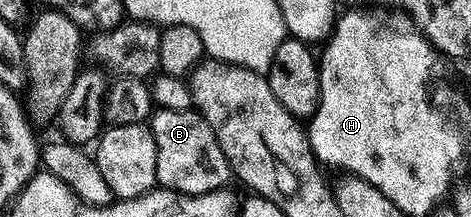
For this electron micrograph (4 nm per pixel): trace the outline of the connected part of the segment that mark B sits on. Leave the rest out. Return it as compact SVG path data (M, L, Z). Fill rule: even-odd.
M155 109L148 122L156 140L157 185L181 194L207 194L231 181L230 161L224 156L212 128L197 110Z

